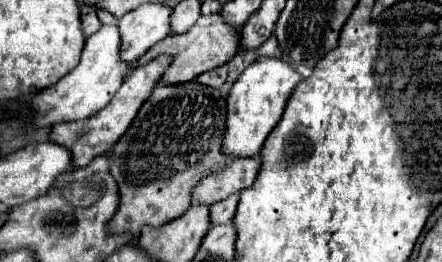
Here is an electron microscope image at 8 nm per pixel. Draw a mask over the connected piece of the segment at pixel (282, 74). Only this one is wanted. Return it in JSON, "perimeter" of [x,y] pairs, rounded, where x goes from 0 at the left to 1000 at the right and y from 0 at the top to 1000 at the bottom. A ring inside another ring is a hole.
{"perimeter":[[[593,218],[575,233],[529,317],[511,378],[511,515],[502,538],[502,576],[516,599],[575,599],[588,584],[606,508],[633,462],[643,408],[679,317],[679,279],[647,233],[624,218]]]}

